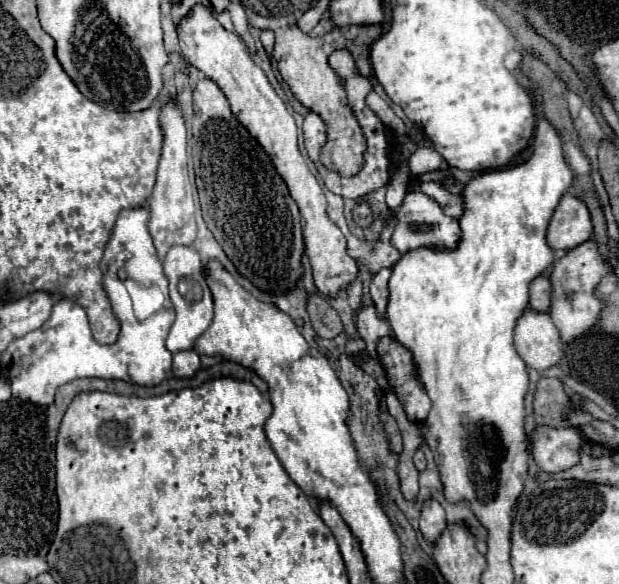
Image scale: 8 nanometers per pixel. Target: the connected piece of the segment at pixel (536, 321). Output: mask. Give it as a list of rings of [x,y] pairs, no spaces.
[[[527,309],[515,327],[515,347],[521,359],[537,371],[547,371],[563,359],[563,341],[549,313]]]

